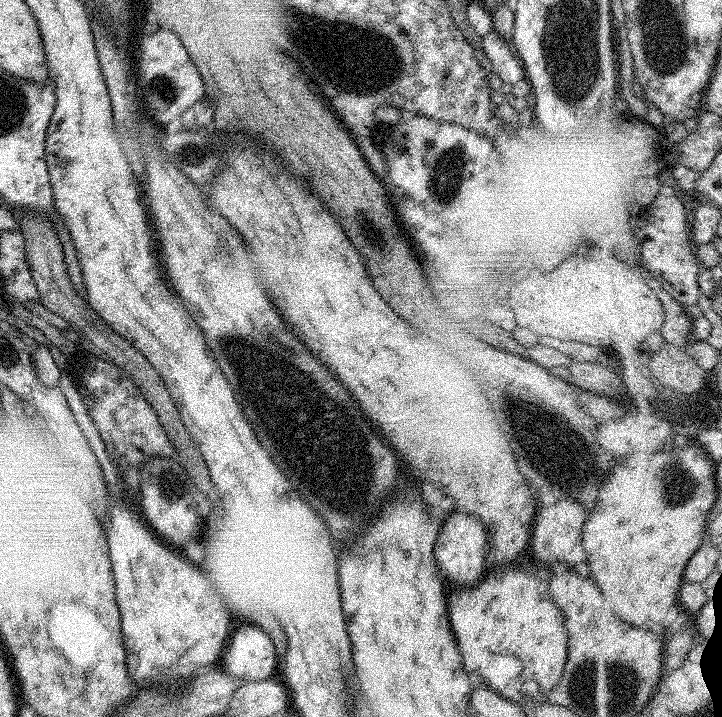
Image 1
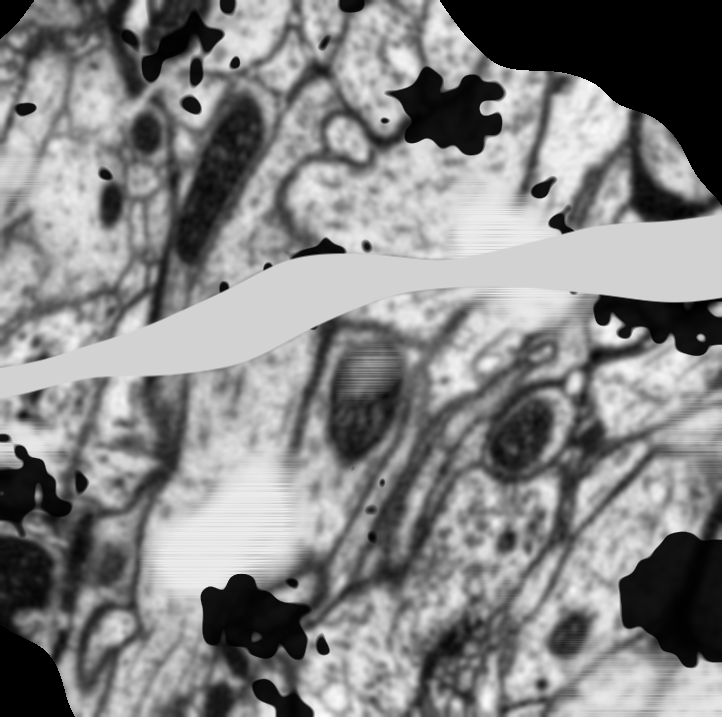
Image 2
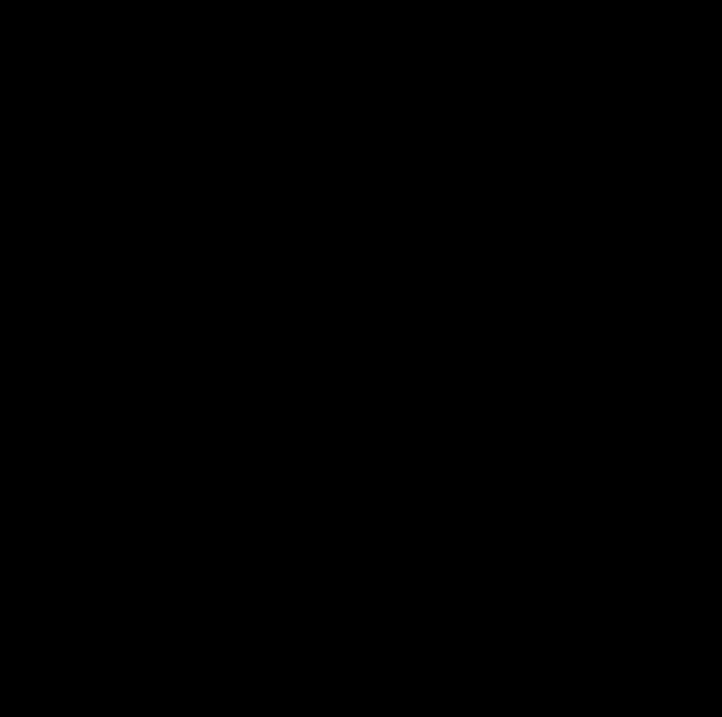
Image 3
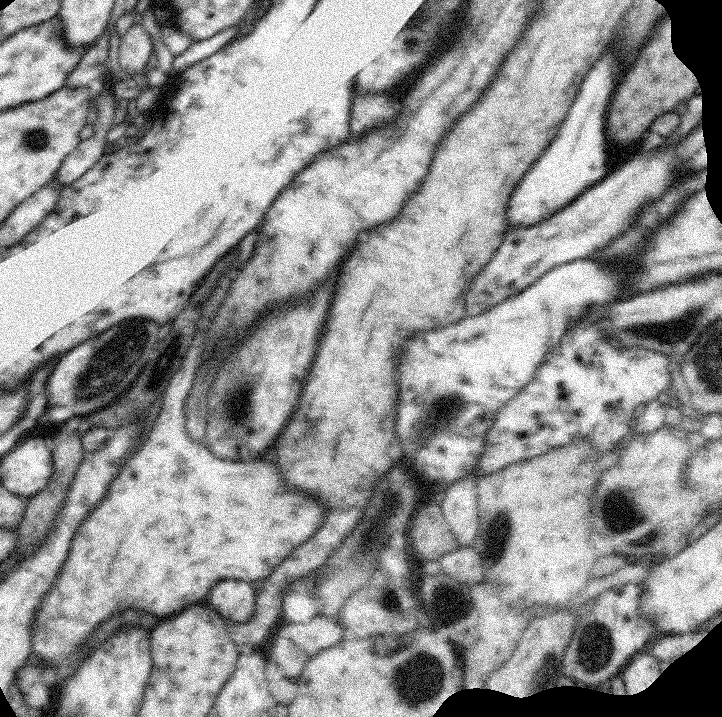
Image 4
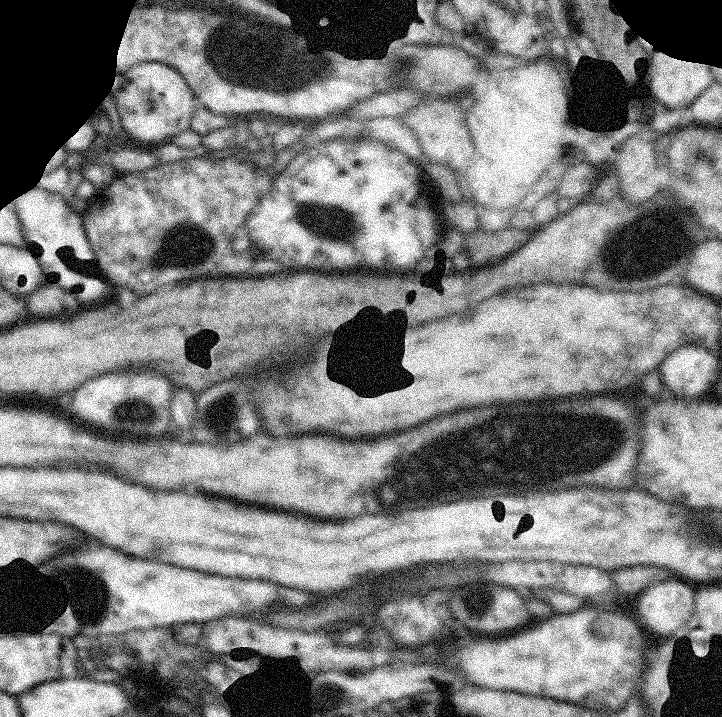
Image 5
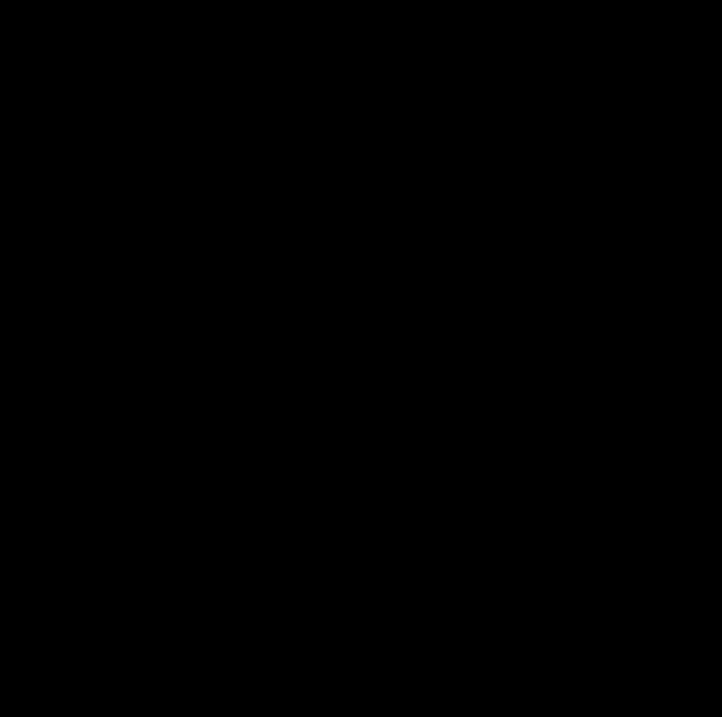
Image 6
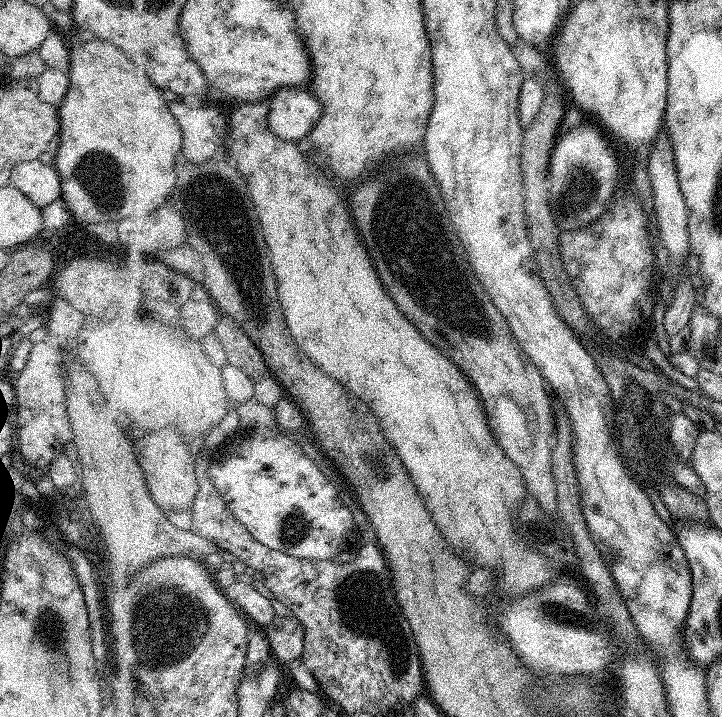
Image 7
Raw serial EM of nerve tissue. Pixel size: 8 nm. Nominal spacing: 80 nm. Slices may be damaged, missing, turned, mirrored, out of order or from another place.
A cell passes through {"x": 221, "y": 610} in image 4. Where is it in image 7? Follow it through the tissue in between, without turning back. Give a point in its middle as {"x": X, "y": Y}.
{"x": 293, "y": 112}

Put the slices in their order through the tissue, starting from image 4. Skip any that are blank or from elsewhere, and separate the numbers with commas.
4, 2, 7, 1, 5

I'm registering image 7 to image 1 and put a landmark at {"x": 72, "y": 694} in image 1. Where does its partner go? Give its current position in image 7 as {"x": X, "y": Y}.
{"x": 720, "y": 5}

